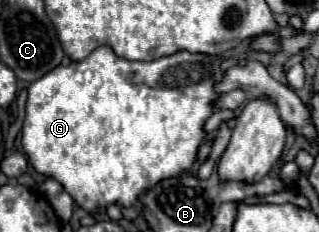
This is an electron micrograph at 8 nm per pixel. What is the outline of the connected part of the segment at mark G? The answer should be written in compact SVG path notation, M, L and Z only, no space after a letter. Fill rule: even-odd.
M99 46L95 48L85 60L81 62L71 62L69 66L57 66L51 72L47 72L43 78L35 80L29 88L27 88L27 106L25 106L25 120L23 120L23 132L21 132L21 144L23 150L29 158L29 164L33 164L33 168L43 174L43 176L51 176L55 178L65 192L87 212L103 212L103 208L107 204L119 204L119 206L133 206L137 202L137 198L149 190L151 186L155 186L157 182L177 176L183 170L189 170L191 164L197 158L197 148L201 146L201 142L205 140L207 132L205 132L205 122L209 120L209 116L215 112L213 102L219 98L219 94L213 90L213 86L223 80L223 70L221 70L221 56L215 56L215 72L213 72L213 56L209 54L193 54L187 50L179 50L171 56L161 56L157 60L151 62L131 62L125 58L119 58L109 46Z

